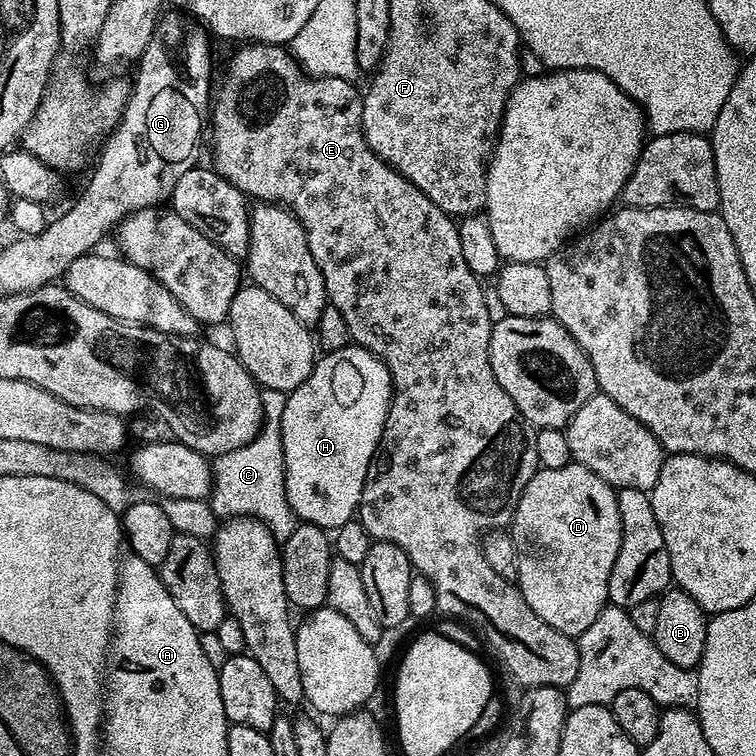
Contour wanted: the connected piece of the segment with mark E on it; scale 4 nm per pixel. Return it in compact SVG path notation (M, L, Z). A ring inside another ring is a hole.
M251 42L245 43L232 56L232 61L228 64L228 69L224 72L224 81L219 81L218 87L214 92L214 99L210 104L210 140L212 136L212 156L216 173L222 178L226 178L226 182L230 182L234 186L238 186L238 190L242 190L245 196L251 198L256 202L267 202L270 204L279 204L288 209L288 211L295 214L298 222L302 222L302 226L306 230L306 242L310 242L310 254L314 254L314 262L318 262L318 270L322 274L322 282L326 286L326 294L328 295L328 304L338 310L338 314L342 314L342 318L346 318L346 326L350 326L350 334L352 335L352 344L358 348L364 348L368 352L378 357L378 359L388 367L388 373L392 379L392 401L388 407L388 420L384 423L384 433L380 439L380 446L377 451L376 457L372 460L372 465L368 468L366 474L366 482L362 486L362 498L360 499L360 506L358 509L358 519L360 525L367 530L368 535L372 537L373 541L385 540L391 544L397 544L399 548L405 552L410 558L413 569L419 575L426 577L434 586L434 594L436 595L436 611L441 617L451 618L455 621L467 625L468 628L476 634L477 637L497 656L498 659L504 663L504 668L517 680L518 683L524 684L525 689L541 688L542 686L550 686L551 688L559 688L561 690L567 689L570 682L574 682L574 674L578 674L578 650L576 649L576 640L573 637L562 634L558 630L554 630L554 626L550 626L546 622L542 622L542 618L538 618L538 614L534 614L534 610L530 610L530 606L526 606L526 598L522 598L519 587L515 583L506 581L499 577L498 574L490 568L486 558L483 557L483 550L481 548L482 535L486 532L493 530L500 530L507 527L511 521L512 516L516 512L518 498L521 497L522 490L526 490L526 482L530 482L530 478L534 478L534 474L540 468L538 462L538 450L534 450L534 432L530 427L524 415L517 410L514 402L510 398L510 394L506 394L506 390L502 390L502 386L494 378L494 370L490 362L490 354L488 353L488 343L492 337L492 325L494 323L494 316L488 313L488 300L484 297L484 292L480 289L482 284L481 277L472 273L470 266L466 266L466 258L462 258L462 241L458 239L458 224L453 217L447 216L445 212L438 206L434 206L434 202L430 202L430 198L426 198L426 194L422 194L422 190L418 190L418 186L414 186L411 182L396 169L386 163L382 158L378 158L378 154L374 154L374 150L370 150L370 146L364 137L364 130L362 128L362 106L364 105L362 99L361 89L356 89L357 86L353 81L343 80L342 78L326 78L325 76L310 76L307 75L303 68L296 62L296 57L291 55L287 47L279 44L254 44Z

